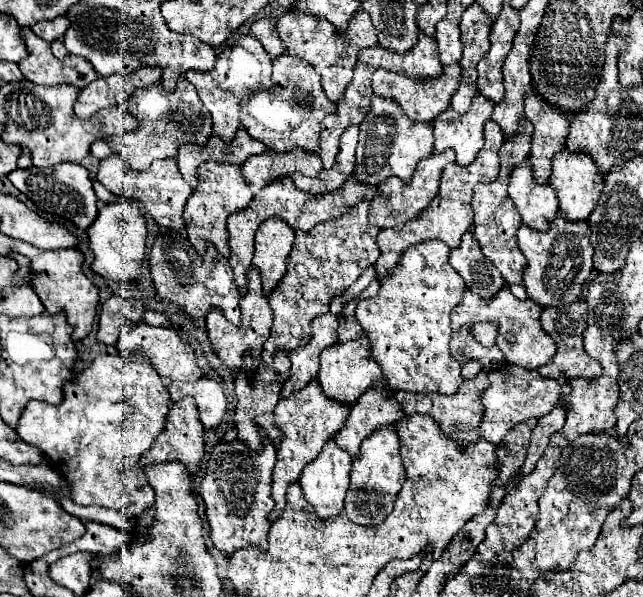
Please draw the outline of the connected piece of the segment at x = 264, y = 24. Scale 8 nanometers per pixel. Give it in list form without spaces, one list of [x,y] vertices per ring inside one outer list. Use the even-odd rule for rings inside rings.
[[[262,17],[252,23],[252,35],[264,45],[268,55],[272,59],[280,57],[286,53],[286,45],[280,41],[278,31],[276,31],[276,19],[272,17]]]

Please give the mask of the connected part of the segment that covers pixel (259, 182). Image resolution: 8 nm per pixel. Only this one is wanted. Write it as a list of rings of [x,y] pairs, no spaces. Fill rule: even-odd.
[[[296,149],[296,153],[266,151],[260,157],[248,157],[248,161],[242,165],[242,175],[254,195],[262,187],[280,177],[290,177],[296,171],[304,173],[306,177],[316,177],[322,171],[322,161],[318,155],[300,153],[300,149]]]

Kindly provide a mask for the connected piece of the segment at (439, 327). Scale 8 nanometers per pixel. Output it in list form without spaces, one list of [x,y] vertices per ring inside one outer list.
[[[424,241],[420,245],[414,245],[412,249],[406,249],[404,257],[400,259],[400,267],[392,269],[392,277],[384,279],[378,295],[358,301],[356,318],[368,335],[368,341],[372,345],[372,357],[380,361],[380,367],[384,369],[384,375],[394,389],[422,395],[440,393],[448,397],[456,393],[464,381],[460,375],[460,363],[450,355],[448,349],[452,335],[450,311],[460,303],[460,297],[464,293],[464,279],[460,279],[458,273],[450,267],[448,253],[450,249],[442,241]]]

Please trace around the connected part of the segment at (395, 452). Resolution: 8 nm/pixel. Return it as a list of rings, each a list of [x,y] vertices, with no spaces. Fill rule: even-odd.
[[[390,425],[388,429],[378,429],[360,447],[360,457],[356,457],[352,465],[352,475],[350,475],[352,483],[346,493],[346,509],[344,509],[352,523],[370,527],[370,525],[378,525],[392,513],[394,501],[406,481],[406,471],[400,459],[398,445],[400,445],[400,439],[396,437],[394,427]]]

